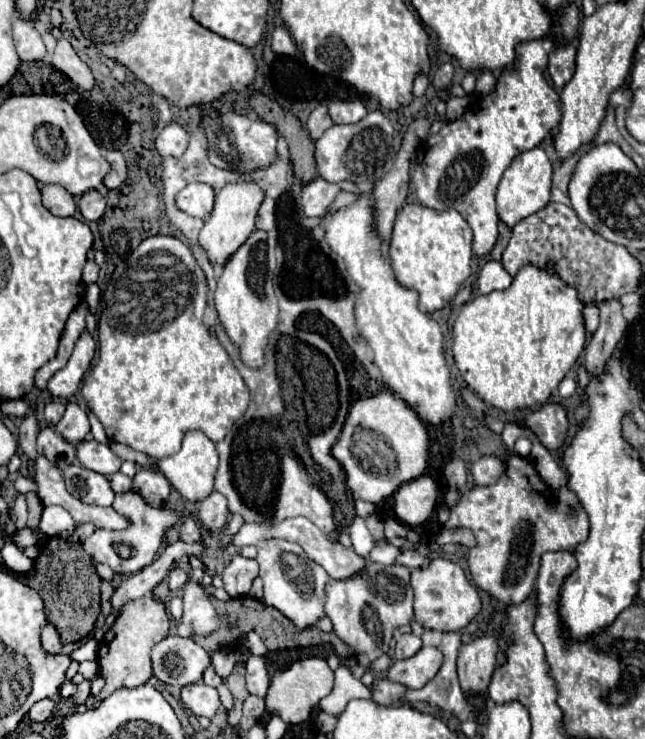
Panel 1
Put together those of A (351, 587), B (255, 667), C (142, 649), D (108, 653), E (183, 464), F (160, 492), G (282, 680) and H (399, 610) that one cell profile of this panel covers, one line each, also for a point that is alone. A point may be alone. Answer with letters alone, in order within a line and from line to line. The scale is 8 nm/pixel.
A H
B
C D
E
F
G

